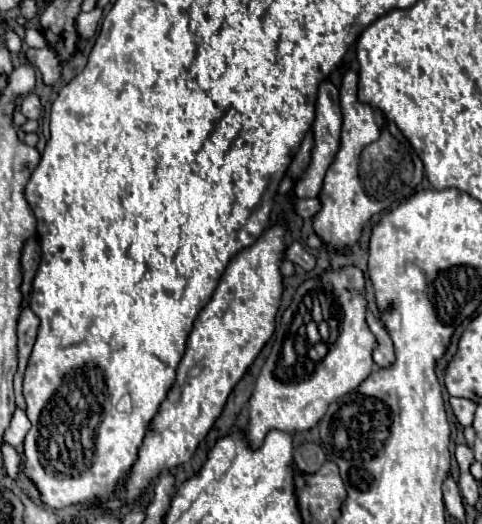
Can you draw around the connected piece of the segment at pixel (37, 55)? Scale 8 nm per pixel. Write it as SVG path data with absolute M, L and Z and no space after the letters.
M45 45L41 49L29 47L27 49L27 59L29 59L31 65L35 65L41 71L41 77L43 77L45 85L55 85L59 81L63 63L59 61L57 53L53 53L53 47L49 47L49 45Z

